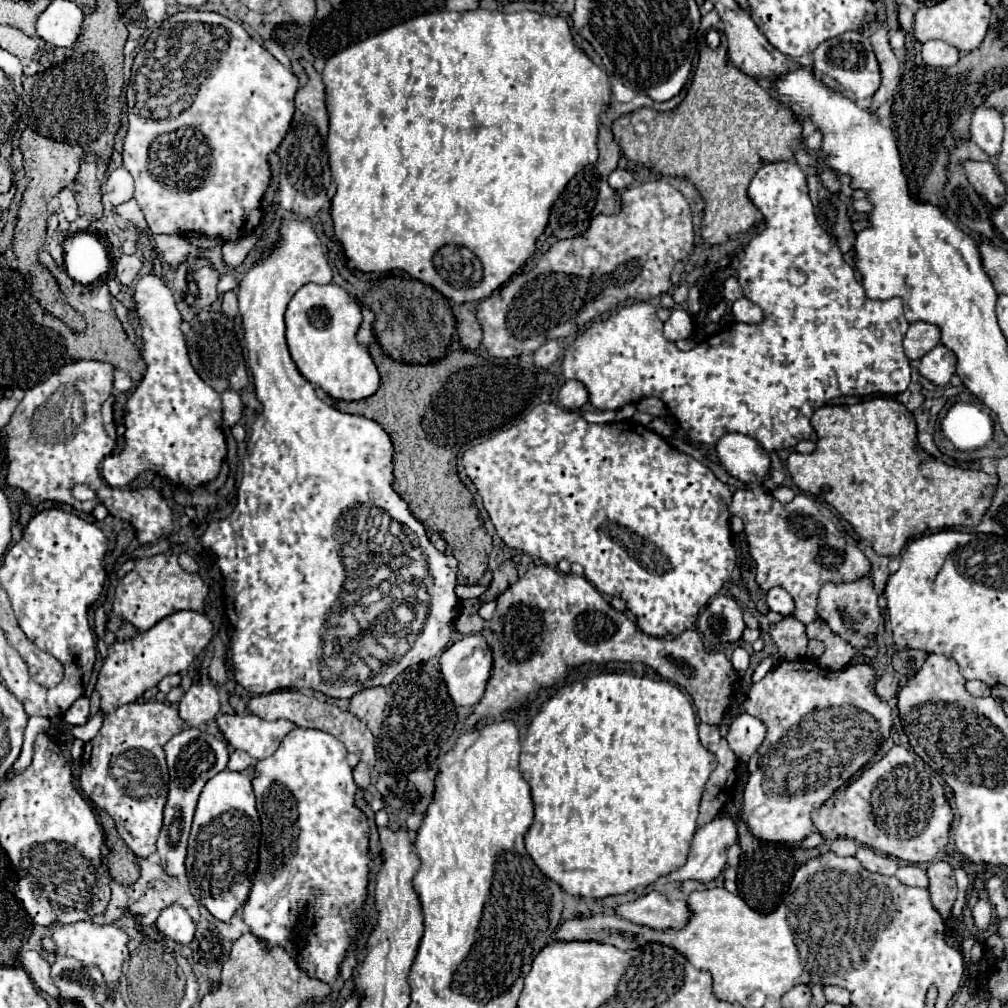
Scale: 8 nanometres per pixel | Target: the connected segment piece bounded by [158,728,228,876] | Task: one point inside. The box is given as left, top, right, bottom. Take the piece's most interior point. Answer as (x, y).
(193, 757)

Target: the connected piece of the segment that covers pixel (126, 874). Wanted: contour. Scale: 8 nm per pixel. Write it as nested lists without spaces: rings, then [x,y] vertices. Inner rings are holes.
[[[98,810],[98,816],[100,816],[100,824],[102,824],[104,832],[106,832],[106,844],[110,848],[110,854],[108,854],[110,876],[118,884],[130,886],[140,876],[140,858],[118,836],[112,818],[108,814],[104,814],[104,810]]]

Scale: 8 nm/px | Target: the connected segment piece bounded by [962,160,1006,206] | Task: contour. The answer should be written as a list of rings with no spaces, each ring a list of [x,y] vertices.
[[[966,160],[964,164],[964,174],[968,182],[974,186],[974,190],[984,196],[992,206],[998,206],[1006,194],[1006,186],[996,174],[992,162],[976,162],[976,160]]]

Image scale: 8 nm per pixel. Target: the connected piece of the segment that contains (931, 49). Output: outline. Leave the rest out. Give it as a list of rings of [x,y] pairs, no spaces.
[[[942,40],[922,44],[922,60],[930,66],[952,66],[958,60],[958,50]]]

